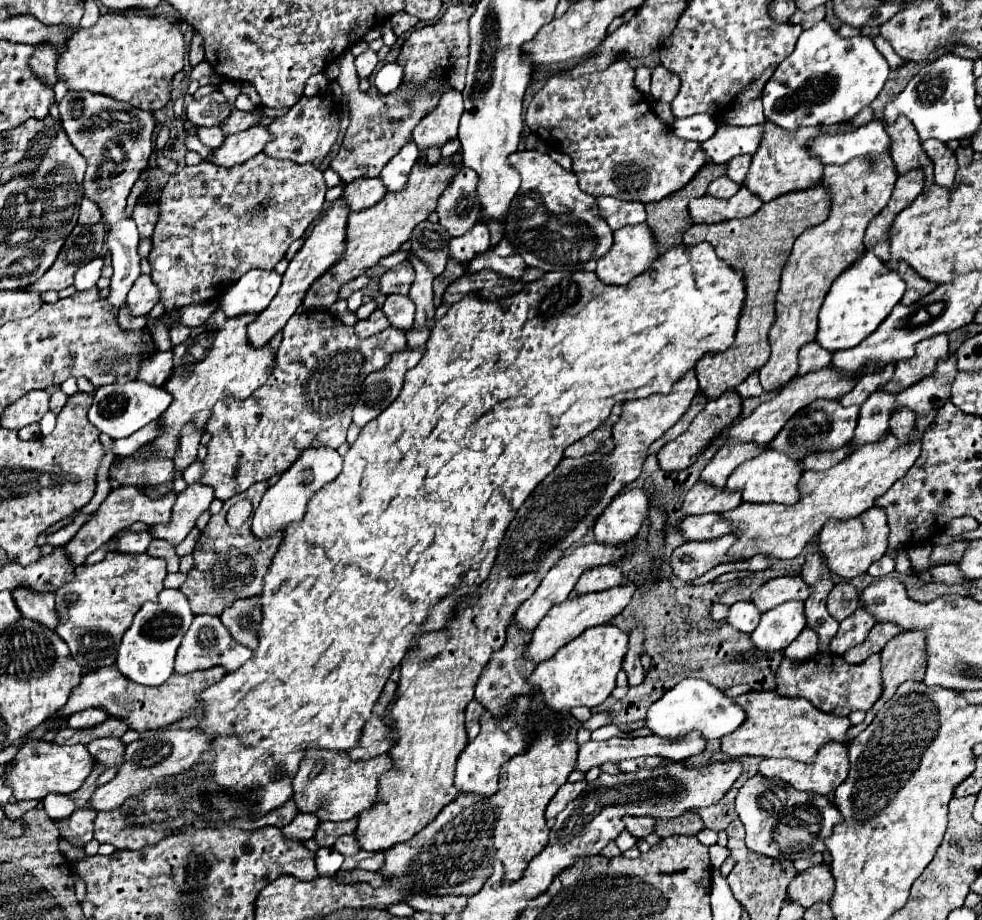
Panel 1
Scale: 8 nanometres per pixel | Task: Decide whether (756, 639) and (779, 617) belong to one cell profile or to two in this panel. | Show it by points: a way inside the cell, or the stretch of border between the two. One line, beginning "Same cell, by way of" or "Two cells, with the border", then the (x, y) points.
Same cell, by way of (765, 624)

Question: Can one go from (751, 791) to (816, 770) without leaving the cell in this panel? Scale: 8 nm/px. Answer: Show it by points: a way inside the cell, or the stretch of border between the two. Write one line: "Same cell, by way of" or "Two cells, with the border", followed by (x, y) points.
Two cells, with the border (758, 774), (761, 774), (763, 777), (783, 779), (783, 781), (790, 783), (799, 791), (813, 791), (813, 793), (827, 796)

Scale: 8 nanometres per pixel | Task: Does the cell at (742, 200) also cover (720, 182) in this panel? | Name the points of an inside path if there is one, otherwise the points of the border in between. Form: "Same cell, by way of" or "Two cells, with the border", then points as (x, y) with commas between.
Two cells, with the border (706, 194), (710, 195), (711, 197), (728, 199), (729, 197), (733, 197), (733, 195), (735, 195), (735, 193), (739, 191), (741, 185)

